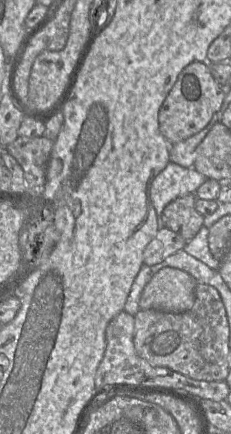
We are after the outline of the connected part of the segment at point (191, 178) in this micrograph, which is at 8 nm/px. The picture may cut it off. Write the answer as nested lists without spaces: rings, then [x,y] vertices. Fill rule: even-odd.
[[[171,161],[167,164],[151,185],[151,202],[156,211],[158,229],[165,228],[162,212],[166,205],[177,198],[195,194],[207,179],[194,167],[184,168]]]

